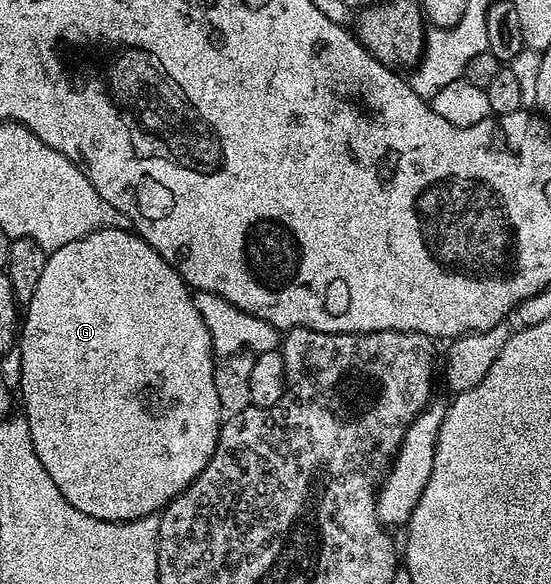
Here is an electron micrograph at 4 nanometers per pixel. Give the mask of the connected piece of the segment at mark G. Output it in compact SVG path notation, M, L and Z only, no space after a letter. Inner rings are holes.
M105 228L105 230L95 230L78 240L70 240L70 244L62 244L62 248L53 250L47 255L46 266L42 271L42 276L39 277L33 298L29 300L22 314L22 329L18 334L18 354L19 350L20 394L24 397L22 414L23 417L28 419L28 431L32 437L34 452L38 456L38 460L42 460L42 468L46 468L46 472L50 472L50 480L54 480L54 484L58 484L58 492L62 492L62 496L66 496L66 500L70 500L70 504L74 504L74 508L78 508L78 512L86 512L86 516L94 516L103 522L133 522L139 518L153 517L157 512L163 511L168 503L174 501L199 476L202 468L206 468L210 456L214 456L222 425L222 411L218 404L218 392L214 388L216 362L212 353L210 332L206 328L206 320L202 320L202 312L198 312L193 291L184 283L182 276L178 276L176 269L170 264L166 264L166 260L162 260L162 256L158 256L158 252L154 252L154 248L150 248L150 244L146 244L146 240L131 229L115 230L114 228Z

